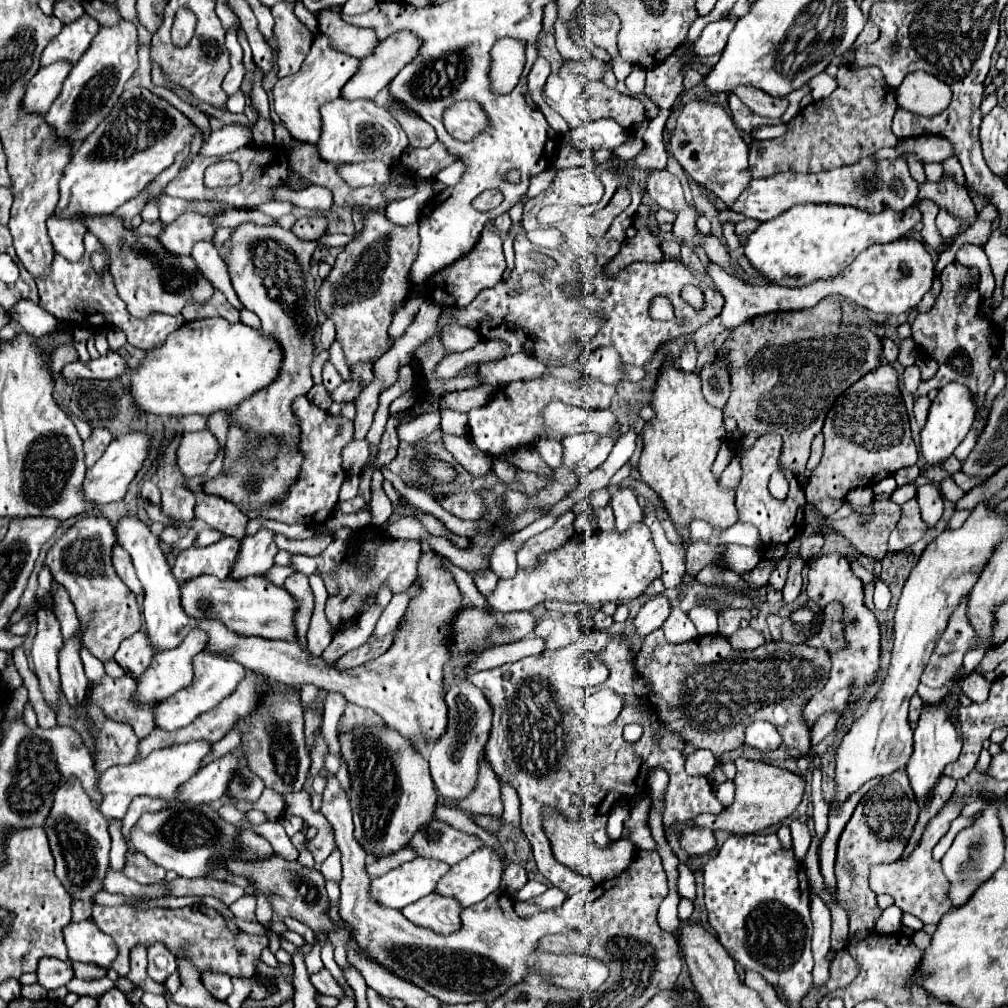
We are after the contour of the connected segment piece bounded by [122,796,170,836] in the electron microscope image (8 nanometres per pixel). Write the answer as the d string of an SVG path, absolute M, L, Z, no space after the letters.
M138 796L132 800L124 820L122 820L122 834L128 836L132 826L138 822L138 818L146 812L160 812L164 808L168 808L170 802L168 800L160 800L160 798L154 798L154 796Z

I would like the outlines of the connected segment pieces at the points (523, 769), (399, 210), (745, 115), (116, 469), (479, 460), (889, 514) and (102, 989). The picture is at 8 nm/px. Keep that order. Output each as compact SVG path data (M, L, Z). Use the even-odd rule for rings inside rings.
M622 636L622 662L624 662L624 692L626 700L620 716L606 728L596 728L584 724L574 712L572 704L560 702L560 692L564 692L562 684L562 648L552 652L542 652L538 656L526 656L518 662L508 662L492 670L468 674L466 680L476 684L486 696L486 700L494 708L494 726L484 748L486 762L492 766L498 780L508 782L520 798L520 814L522 814L522 832L532 844L534 860L544 878L548 878L556 888L566 894L590 892L595 883L589 877L577 875L570 868L552 856L550 842L542 830L542 808L546 804L558 808L564 816L574 820L580 834L587 836L587 829L592 833L594 841L600 848L607 848L612 841L608 838L605 826L608 815L615 802L629 800L643 793L650 770L664 768L670 774L668 790L664 792L664 812L662 824L664 832L678 830L680 824L688 824L694 816L702 812L716 814L724 810L720 800L714 796L712 784L706 776L688 776L684 770L684 742L678 732L667 727L656 716L656 728L652 720L644 720L636 708L652 710L648 702L650 690L642 676L636 676L636 666L632 654L630 640ZM630 722L638 722L644 726L644 736L634 744L634 752L622 738L622 728ZM654 736L660 736L660 742L654 742Z
M416 180L416 194L406 198L406 200L398 200L388 204L386 208L386 216L398 224L398 226L406 226L412 224L420 218L422 208L428 204L428 200L434 196L434 188L430 180Z
M730 94L730 96L728 96L728 104L730 104L730 114L732 114L736 126L738 126L740 130L744 130L744 132L750 132L752 128L756 128L756 126L760 126L760 124L782 124L782 120L768 120L768 118L764 118L764 116L754 114L744 102L738 100L736 94Z
M132 432L132 434L126 434L126 436L112 440L110 446L106 448L106 452L100 456L100 460L92 468L86 470L86 480L82 484L84 500L94 502L94 506L122 500L128 484L132 482L132 478L136 476L136 472L140 470L140 466L146 458L148 446L150 446L150 438L142 432Z
M442 434L446 448L452 452L452 456L464 466L464 470L468 470L472 476L480 478L486 476L492 468L492 456L480 452L476 448L476 444L472 444L472 440L468 440L468 436L448 436Z
M876 500L872 520L860 524L860 516L850 514L850 530L842 530L842 534L860 554L882 560L886 556L888 536L896 528L900 512L902 508L892 500Z
M108 976L96 978L96 980L80 980L72 978L66 988L78 996L102 996L108 990L116 987L116 981L111 980Z

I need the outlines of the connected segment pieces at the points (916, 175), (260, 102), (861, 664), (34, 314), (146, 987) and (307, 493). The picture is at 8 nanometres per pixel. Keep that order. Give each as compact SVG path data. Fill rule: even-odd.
M906 156L908 166L910 166L910 174L916 182L924 182L926 176L924 176L924 168L920 164L920 160L916 160L916 156Z
M256 66L252 83L251 104L258 114L270 118L269 101L266 92L262 87L263 72Z
M824 554L810 562L808 566L808 586L806 594L812 602L816 602L820 608L826 608L828 602L838 600L844 604L844 622L846 622L846 642L848 646L844 650L832 652L832 672L830 680L824 686L820 694L816 694L806 706L804 706L804 720L812 726L818 716L822 716L826 710L838 710L840 714L848 712L860 698L866 686L874 680L878 662L880 662L880 628L876 616L864 606L864 588L860 578L856 578L850 570L850 564L846 556L842 554ZM856 680L856 688L850 688L850 682Z
M20 300L20 304L12 306L10 316L16 320L24 318L22 328L26 328L26 332L30 332L34 336L44 336L44 334L52 332L58 322L50 312L44 312L40 308L40 304L32 304L30 300Z
M136 944L136 948L132 948L132 952L130 952L130 974L128 974L128 978L138 988L142 988L144 992L152 992L152 994L164 996L166 988L162 984L154 982L152 978L148 978L146 964L148 964L146 962L146 944Z
M298 396L294 400L294 416L298 416L300 454L304 456L298 478L290 486L284 500L258 508L258 510L252 510L252 512L248 512L248 516L250 518L260 516L260 518L278 520L278 522L286 522L286 524L310 524L312 522L312 526L316 526L316 524L322 524L334 512L334 506L338 504L338 490L346 478L346 472L340 466L342 464L340 452L348 442L352 442L354 426L350 420L336 418L330 412L308 402L306 396ZM338 426L344 426L344 430L338 432Z

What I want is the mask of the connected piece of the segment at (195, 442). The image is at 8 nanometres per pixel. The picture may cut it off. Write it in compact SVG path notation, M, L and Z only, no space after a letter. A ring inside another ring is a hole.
M210 430L184 432L178 446L178 466L188 478L198 476L208 470L208 464L216 458L218 450L220 444Z

